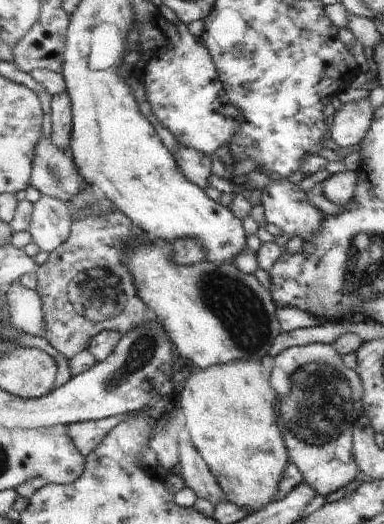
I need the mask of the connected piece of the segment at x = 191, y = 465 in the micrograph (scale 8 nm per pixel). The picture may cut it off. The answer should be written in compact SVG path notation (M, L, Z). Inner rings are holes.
M179 443L180 475L196 495L206 499L215 506L228 501L223 489L220 487L211 466L206 463L198 448L190 443Z

